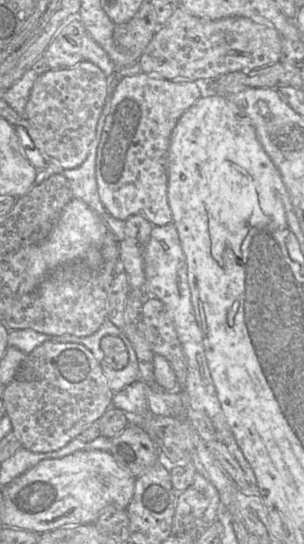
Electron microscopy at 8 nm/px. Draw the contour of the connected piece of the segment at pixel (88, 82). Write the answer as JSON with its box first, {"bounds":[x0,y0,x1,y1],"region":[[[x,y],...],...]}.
{"bounds":[24,60,108,169],"region":[[[85,60],[73,68],[48,70],[35,81],[24,117],[37,130],[47,154],[64,169],[74,169],[87,158],[107,88],[108,77],[99,67]]]}

